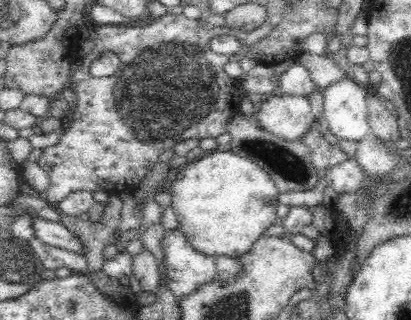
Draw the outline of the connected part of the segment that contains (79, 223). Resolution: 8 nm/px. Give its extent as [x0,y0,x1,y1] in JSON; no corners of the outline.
[57,193,123,271]

